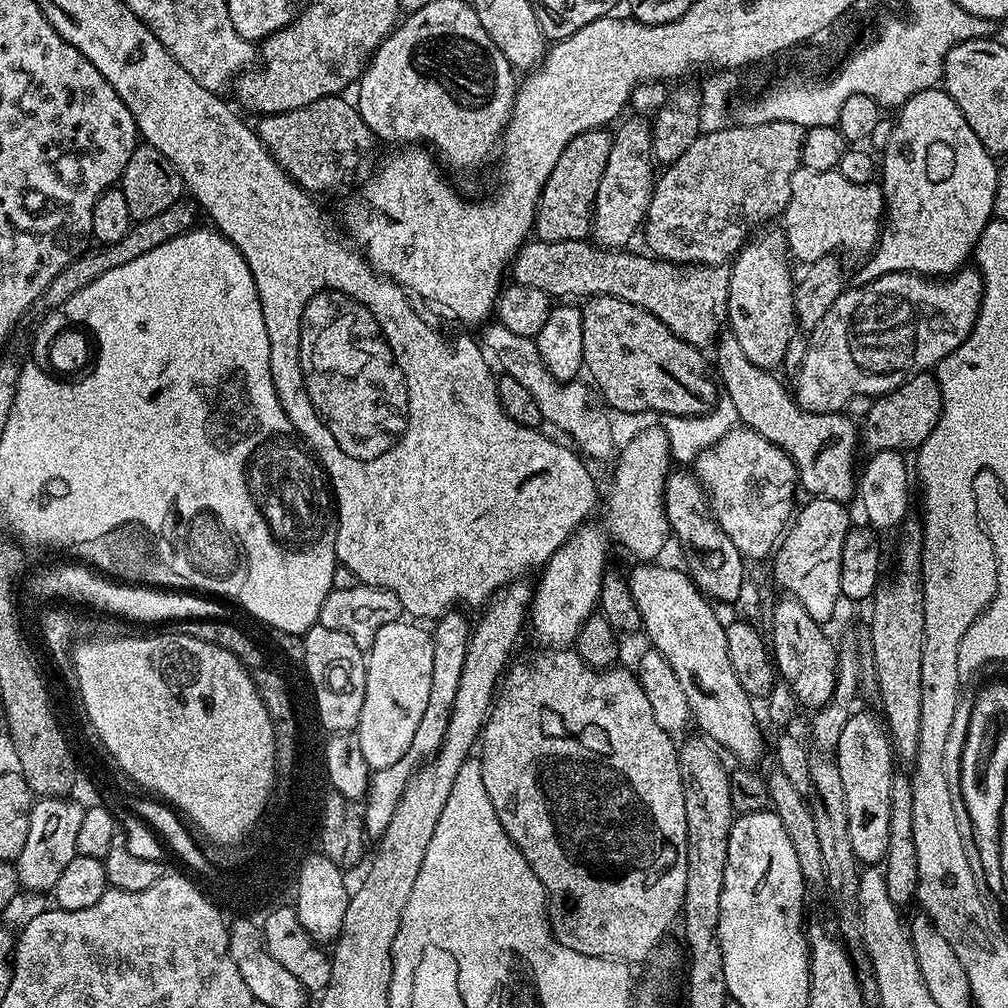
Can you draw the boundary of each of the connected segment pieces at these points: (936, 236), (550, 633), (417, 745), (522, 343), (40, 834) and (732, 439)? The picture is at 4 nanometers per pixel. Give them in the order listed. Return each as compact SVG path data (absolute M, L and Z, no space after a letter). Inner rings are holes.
M943 87L927 88L914 94L905 102L904 107L899 109L897 116L900 117L897 118L896 125L893 126L892 133L888 136L888 145L884 148L884 164L882 160L882 187L886 205L886 223L883 225L878 247L871 253L870 259L872 261L864 268L863 279L865 281L877 280L880 276L885 276L891 272L912 272L916 276L947 278L952 273L959 272L969 263L970 257L976 251L976 243L980 240L982 230L988 225L988 221L993 219L996 210L996 187L1000 177L998 160L993 153L986 150L986 146L982 146L982 142L978 142L978 134L974 134L974 130L970 130L970 122L966 122L966 118L962 118L962 110L958 110L958 106L948 97L948 93L944 91Z
M588 522L577 528L572 537L548 559L548 563L539 573L540 585L538 583L535 585L530 609L530 632L532 628L533 634L544 643L544 646L558 649L575 645L582 626L597 611L603 576L610 563L608 563L608 532L592 523Z
M449 610L435 621L430 635L434 646L434 674L430 674L430 698L426 702L426 710L418 727L414 730L414 742L389 768L377 768L371 773L368 781L368 795L362 804L365 833L379 838L384 835L386 826L390 826L390 818L402 798L402 790L406 790L406 782L415 774L421 764L432 759L446 738L446 726L450 726L450 714L454 710L454 698L458 694L458 682L462 682L462 666L466 666L466 654L470 643L470 620L460 610Z
M498 322L487 323L483 327L483 347L494 352L505 375L514 378L518 383L525 386L536 400L540 408L543 421L548 425L552 424L560 431L568 434L574 441L575 447L585 456L596 460L611 459L616 450L614 446L614 432L609 418L596 406L591 387L582 380L574 379L559 381L550 374L541 351L533 337L520 334L513 334L510 330ZM588 455L588 456L587 456Z
M37 799L33 803L26 846L22 846L22 854L14 861L21 889L51 893L62 870L66 870L66 866L70 866L70 862L76 856L76 839L82 826L83 813L84 808L75 806L74 801L47 803Z
M737 426L697 457L694 474L708 494L713 516L730 538L730 542L738 546L741 556L749 561L758 560L762 556L771 557L794 516L792 503L796 500L796 492L798 493L798 473L794 461L777 444L762 438L762 434L752 428Z

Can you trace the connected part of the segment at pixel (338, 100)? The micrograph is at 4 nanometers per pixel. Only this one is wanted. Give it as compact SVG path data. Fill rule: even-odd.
M343 95L318 98L318 102L310 102L306 106L298 106L298 110L289 112L273 112L259 117L258 131L260 140L267 146L269 154L284 168L284 173L305 192L340 192L343 188L352 188L356 179L367 177L372 164L372 131L362 122L360 112L355 103Z

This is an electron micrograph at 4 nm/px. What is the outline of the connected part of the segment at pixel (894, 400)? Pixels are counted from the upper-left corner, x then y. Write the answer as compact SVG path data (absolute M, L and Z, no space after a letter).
M931 371L919 372L902 386L892 392L875 397L870 406L870 414L862 417L862 444L873 453L880 451L896 451L907 453L907 448L919 449L921 444L930 438L934 426L942 418L944 399L940 389L940 381Z

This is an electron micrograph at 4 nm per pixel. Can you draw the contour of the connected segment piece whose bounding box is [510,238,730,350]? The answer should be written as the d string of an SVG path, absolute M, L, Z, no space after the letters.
M539 238L533 239L531 242L525 243L520 253L510 265L510 276L513 281L522 286L534 286L534 290L542 290L546 295L559 298L572 298L568 296L580 296L579 298L587 298L589 296L613 296L614 298L622 298L622 302L630 302L634 306L642 306L642 310L646 310L650 314L654 314L654 318L658 318L668 329L678 338L682 338L686 342L690 342L695 348L704 350L715 345L718 337L725 331L728 323L728 295L730 294L730 271L727 267L719 264L671 264L669 260L653 258L651 255L635 256L634 253L628 252L632 250L609 250L597 246L595 243L589 242L587 239L567 240L566 242L550 242Z

